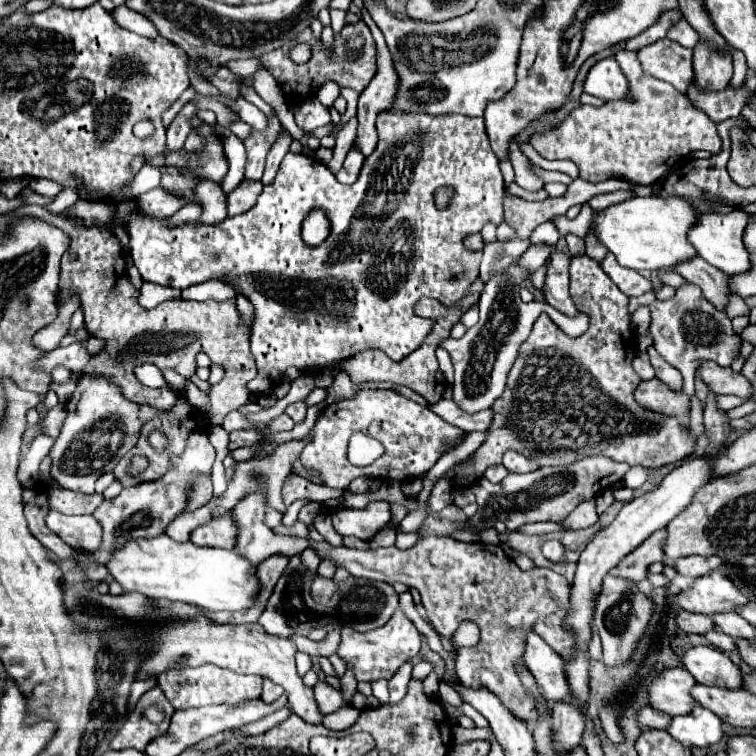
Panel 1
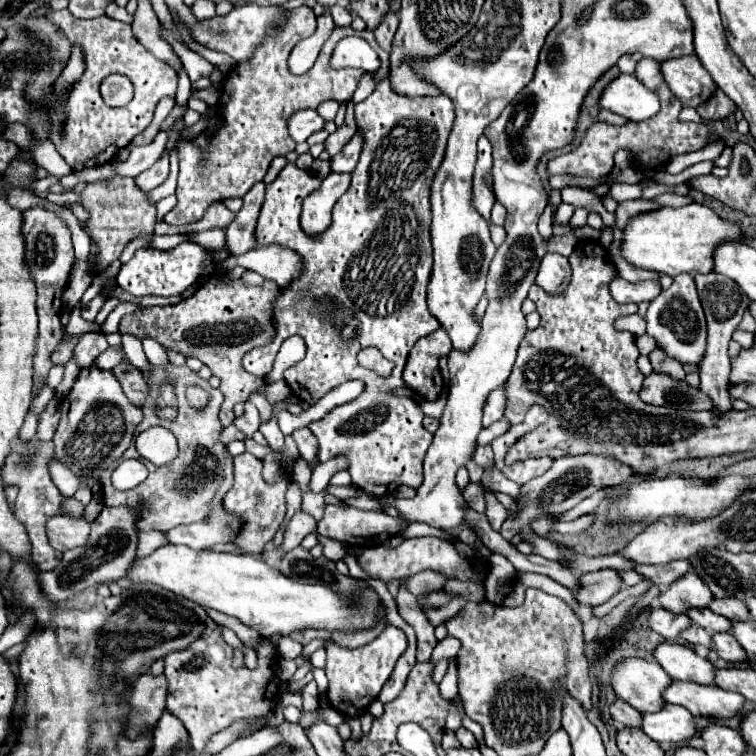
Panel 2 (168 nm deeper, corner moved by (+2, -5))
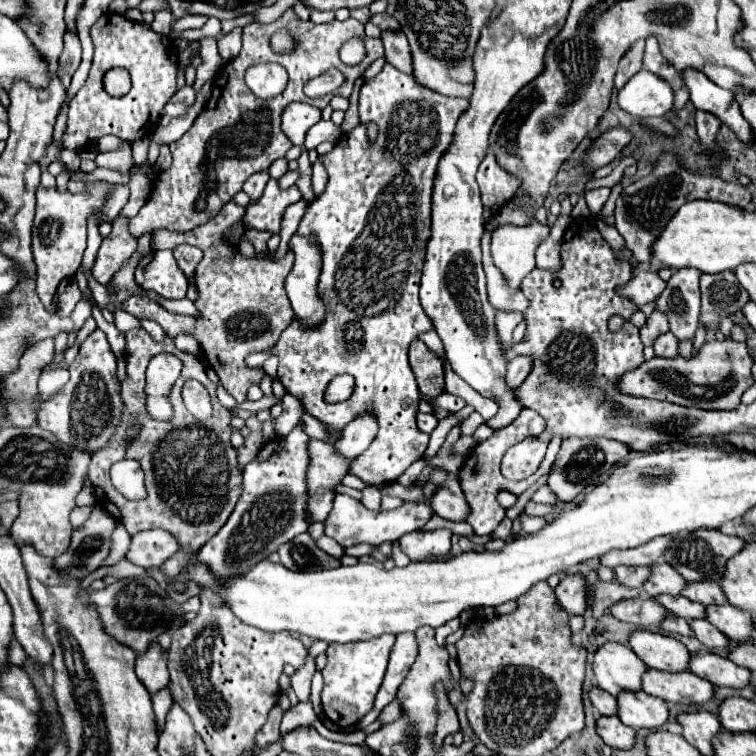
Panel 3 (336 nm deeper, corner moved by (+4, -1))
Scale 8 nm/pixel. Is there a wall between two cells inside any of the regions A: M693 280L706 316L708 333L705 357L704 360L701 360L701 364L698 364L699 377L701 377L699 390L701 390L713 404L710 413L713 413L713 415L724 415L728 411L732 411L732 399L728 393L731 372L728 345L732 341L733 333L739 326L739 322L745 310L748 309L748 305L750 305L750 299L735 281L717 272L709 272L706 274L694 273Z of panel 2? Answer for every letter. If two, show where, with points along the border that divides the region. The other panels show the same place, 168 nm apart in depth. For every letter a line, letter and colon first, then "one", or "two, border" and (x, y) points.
A: one

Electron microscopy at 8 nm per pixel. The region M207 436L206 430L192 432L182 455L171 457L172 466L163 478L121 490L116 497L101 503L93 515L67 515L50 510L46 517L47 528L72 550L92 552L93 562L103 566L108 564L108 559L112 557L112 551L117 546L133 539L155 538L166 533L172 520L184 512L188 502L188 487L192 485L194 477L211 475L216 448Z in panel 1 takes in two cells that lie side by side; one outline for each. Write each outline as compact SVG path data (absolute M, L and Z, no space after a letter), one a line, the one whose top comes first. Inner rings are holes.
M206 430L192 432L188 436L182 455L171 457L172 466L163 478L125 488L121 490L119 495L111 500L104 501L95 509L93 517L101 525L103 534L101 547L98 551L92 552L93 562L106 566L108 559L112 557L112 551L117 546L133 539L155 538L166 533L167 526L172 523L172 520L184 512L188 502L188 487L192 485L194 477L196 475L211 475L213 463L216 459L216 448L212 446L207 436Z
M50 510L46 526L72 550L89 553L101 547L103 529L93 515L67 515Z

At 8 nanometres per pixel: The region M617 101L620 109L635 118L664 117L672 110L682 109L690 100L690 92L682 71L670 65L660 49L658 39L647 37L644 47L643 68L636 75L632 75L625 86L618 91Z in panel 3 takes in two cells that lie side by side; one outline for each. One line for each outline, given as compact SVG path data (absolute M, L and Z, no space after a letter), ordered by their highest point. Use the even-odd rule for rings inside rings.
M654 36L647 37L646 46L644 47L643 68L655 73L667 81L674 93L674 110L682 109L690 100L690 92L682 71L678 71L670 65L660 49L658 39Z
M645 68L632 75L618 92L620 109L635 118L661 118L674 110L671 85Z

